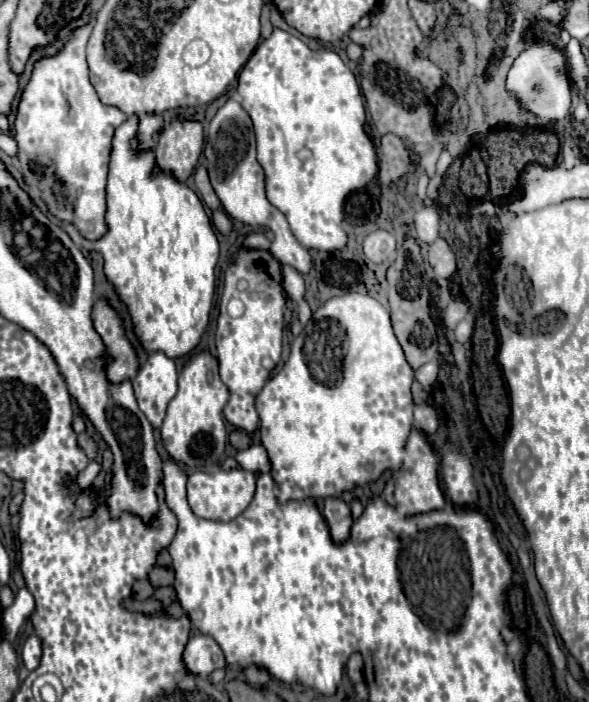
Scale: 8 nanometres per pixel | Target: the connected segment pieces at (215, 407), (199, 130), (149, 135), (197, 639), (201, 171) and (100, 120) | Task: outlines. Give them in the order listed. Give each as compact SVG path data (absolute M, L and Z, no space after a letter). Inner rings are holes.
M200 351L194 357L190 357L178 375L178 393L168 403L168 413L160 429L164 447L170 453L170 457L176 459L176 463L186 465L188 471L214 471L220 465L226 445L226 427L222 419L222 409L226 403L228 403L228 387L222 383L218 375L218 359L210 351Z
M174 117L172 123L160 133L156 163L160 163L164 171L172 171L176 179L186 181L204 149L204 137L206 131L200 121Z
M140 115L140 143L138 147L156 147L156 135L162 127L160 115Z
M194 635L184 649L184 663L188 671L208 677L216 669L224 669L224 653L210 635Z
M198 165L198 167L196 167L194 183L196 183L196 187L198 187L198 193L200 193L202 201L204 201L204 205L208 205L212 211L216 211L216 209L220 207L220 201L218 201L218 197L216 197L216 193L214 193L214 189L212 189L212 185L210 185L208 171L206 171L206 167L204 167L204 165Z
M92 25L76 29L74 37L56 57L36 63L18 105L14 139L20 149L20 167L30 185L38 183L28 177L26 167L36 163L46 169L44 175L36 173L36 179L44 183L38 187L44 193L42 199L48 201L50 213L62 221L70 221L82 237L96 241L106 231L106 175L112 135L126 115L116 107L102 105L88 81L86 43L90 29Z

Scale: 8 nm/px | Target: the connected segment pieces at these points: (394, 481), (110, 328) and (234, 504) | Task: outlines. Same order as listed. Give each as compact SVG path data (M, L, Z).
M412 427L410 437L404 445L404 459L402 467L392 473L392 477L386 481L384 487L386 503L396 507L402 515L416 515L420 511L432 511L444 507L444 495L438 483L438 457L428 445L426 437Z
M96 299L94 301L94 307L92 307L92 321L94 321L94 329L96 333L102 337L104 341L104 347L106 347L106 357L110 359L110 363L106 363L104 371L106 371L106 379L110 383L122 383L126 379L134 379L138 375L138 369L140 369L140 359L138 359L138 353L134 349L134 345L130 343L128 339L128 333L124 329L124 321L122 317L118 315L118 311L108 303L108 299Z
M240 467L232 471L218 469L214 473L190 473L188 475L188 503L192 511L202 519L230 521L250 505L254 497L254 483L256 483L254 473Z

